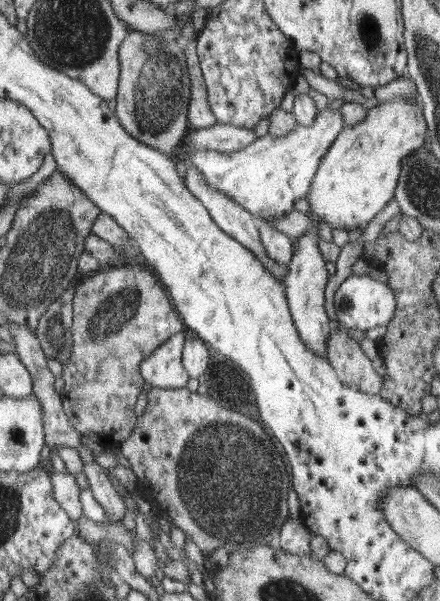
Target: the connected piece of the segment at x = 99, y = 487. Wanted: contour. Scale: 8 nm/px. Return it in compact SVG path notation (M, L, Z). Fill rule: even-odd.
M81 445L77 451L80 451L78 455L83 461L83 471L88 477L90 490L96 501L105 509L110 523L122 520L127 510L126 504L110 483L106 471L94 460L92 449Z

